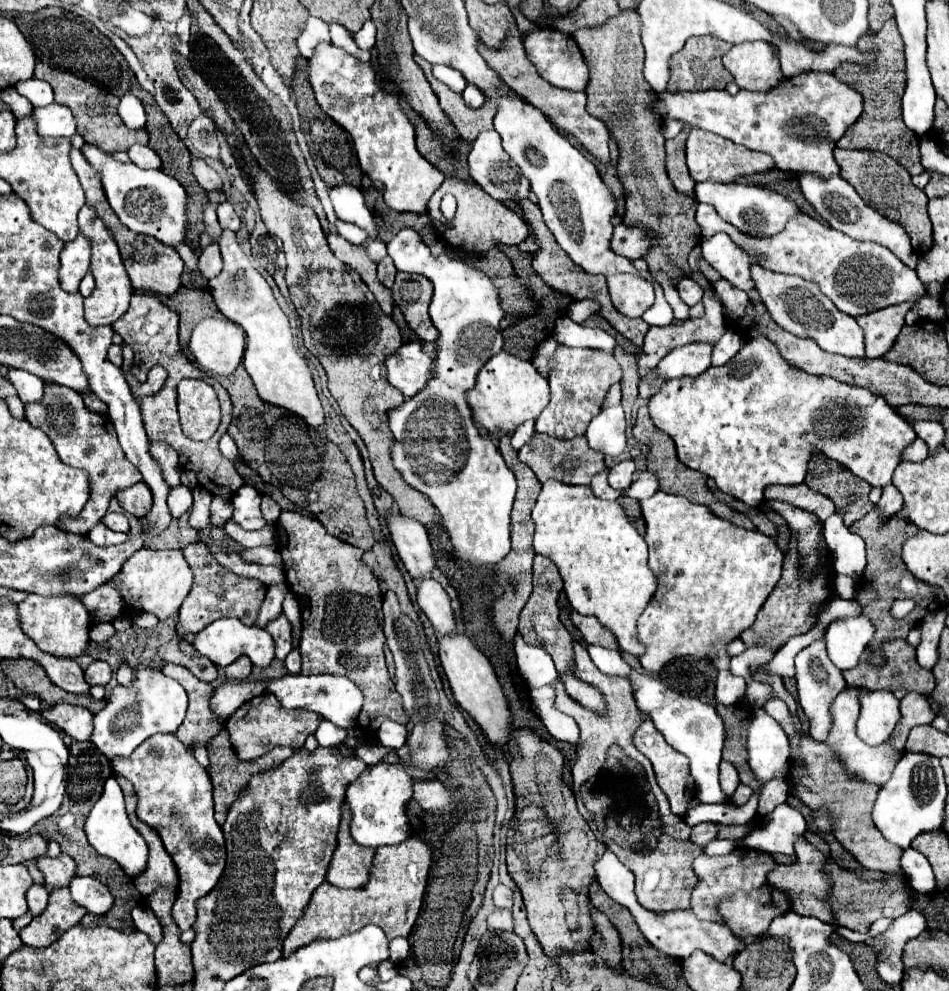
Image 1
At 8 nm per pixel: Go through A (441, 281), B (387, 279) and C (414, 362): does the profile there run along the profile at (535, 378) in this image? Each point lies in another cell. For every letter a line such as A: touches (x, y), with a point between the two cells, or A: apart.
A: touches (473, 386)
B: apart
C: apart

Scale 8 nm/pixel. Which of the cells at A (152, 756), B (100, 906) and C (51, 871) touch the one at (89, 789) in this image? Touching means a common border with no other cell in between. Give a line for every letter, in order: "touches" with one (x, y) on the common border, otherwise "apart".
A: touches (111, 767)
B: touches (103, 884)
C: touches (73, 860)

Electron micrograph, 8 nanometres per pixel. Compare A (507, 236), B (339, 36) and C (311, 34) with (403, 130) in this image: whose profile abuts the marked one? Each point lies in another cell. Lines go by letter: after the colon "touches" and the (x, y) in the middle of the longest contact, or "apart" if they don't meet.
A: touches (433, 194)
B: touches (348, 52)
C: touches (316, 46)

